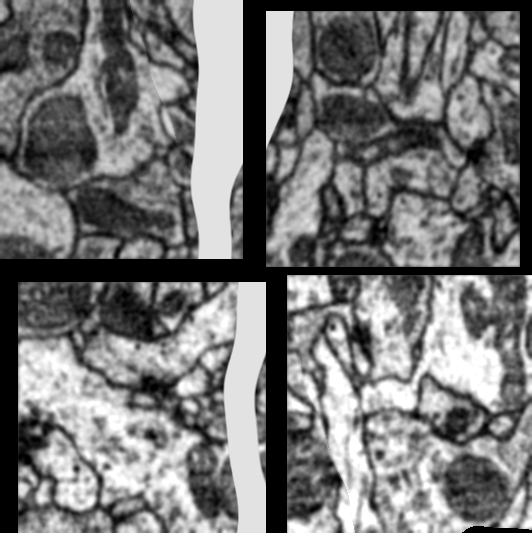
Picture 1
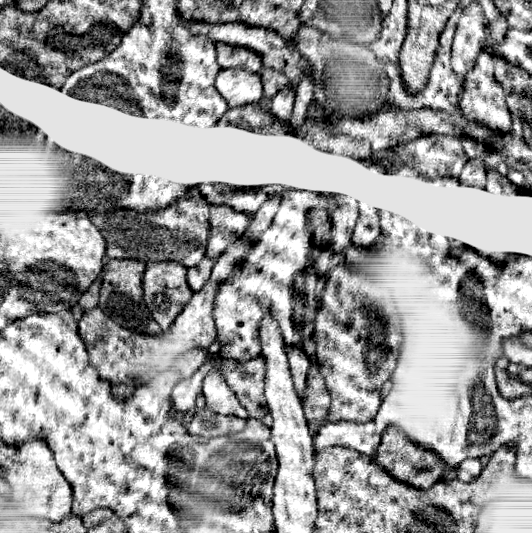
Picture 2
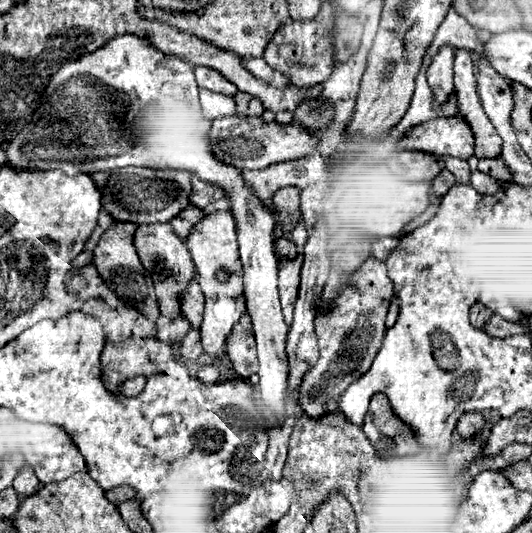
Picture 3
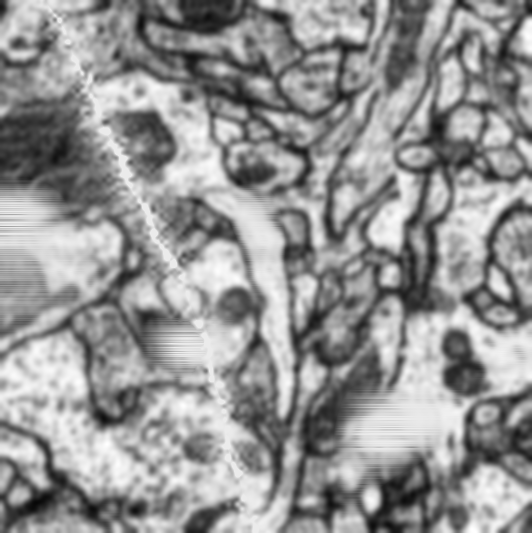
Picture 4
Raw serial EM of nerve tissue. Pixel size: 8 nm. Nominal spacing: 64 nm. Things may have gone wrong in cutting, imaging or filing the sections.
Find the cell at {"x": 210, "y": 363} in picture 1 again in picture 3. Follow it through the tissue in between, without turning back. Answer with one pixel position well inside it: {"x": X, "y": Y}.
{"x": 170, "y": 330}

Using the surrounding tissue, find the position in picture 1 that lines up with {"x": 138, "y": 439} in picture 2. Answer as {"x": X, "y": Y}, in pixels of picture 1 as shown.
{"x": 162, "y": 438}

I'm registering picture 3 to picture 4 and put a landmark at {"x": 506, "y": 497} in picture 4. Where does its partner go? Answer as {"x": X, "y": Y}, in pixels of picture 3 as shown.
{"x": 497, "y": 508}

